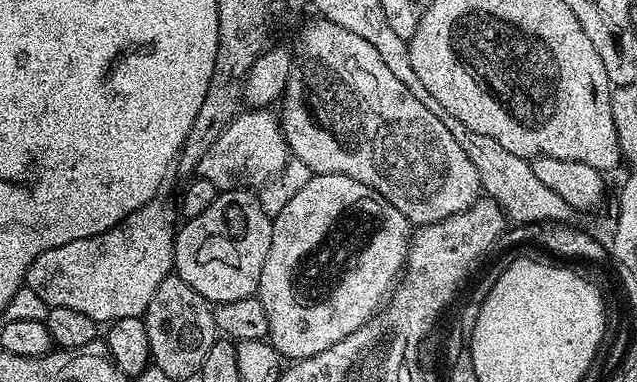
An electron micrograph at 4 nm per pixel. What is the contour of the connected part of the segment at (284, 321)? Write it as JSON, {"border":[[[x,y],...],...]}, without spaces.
{"border":[[[315,173],[310,176],[304,187],[300,188],[300,191],[285,204],[281,213],[272,219],[272,243],[268,247],[268,259],[264,259],[264,267],[260,271],[260,283],[256,296],[262,302],[264,315],[268,315],[268,340],[276,347],[278,354],[291,362],[302,361],[306,357],[315,357],[320,355],[320,351],[328,351],[332,343],[340,343],[340,339],[352,335],[352,331],[359,329],[368,318],[374,316],[389,298],[403,272],[406,253],[410,250],[411,236],[410,220],[400,211],[396,211],[396,207],[392,207],[392,203],[388,203],[388,199],[384,199],[384,195],[380,195],[372,187],[356,179],[348,179],[348,175]]]}

